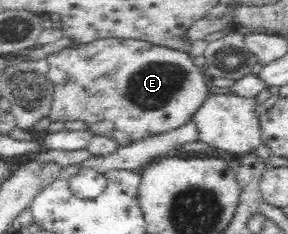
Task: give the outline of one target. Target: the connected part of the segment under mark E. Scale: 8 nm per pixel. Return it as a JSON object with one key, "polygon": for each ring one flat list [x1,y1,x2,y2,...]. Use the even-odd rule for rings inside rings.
{"polygon":[[110,37,106,39,93,40,88,44,79,44,77,48,66,47,54,54,47,56,49,62,49,71,47,78,53,82,55,86,53,91,53,101,49,119,52,122,74,122,74,120,82,120,88,126,88,130,94,135,100,135,108,138,113,138,120,145,127,145,137,142,138,139,144,139,150,135,161,135,162,133,173,131,175,128,181,127,188,121,192,120,193,114,198,110,198,107,207,99,209,78,203,74,198,68,200,62,195,60,185,52,178,52,178,49,166,48,152,44,150,41,134,40,132,38]]}

